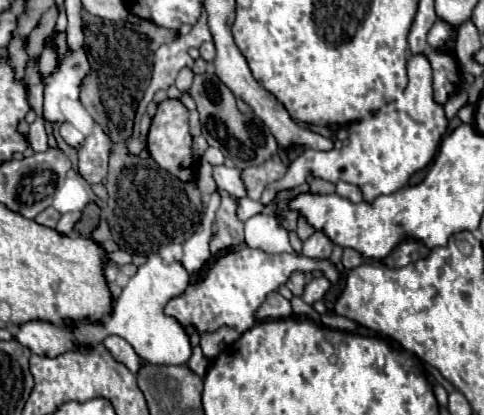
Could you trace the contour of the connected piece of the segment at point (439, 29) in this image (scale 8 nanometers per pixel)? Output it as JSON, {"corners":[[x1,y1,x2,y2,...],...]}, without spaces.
{"corners":[[437,20,427,34,427,42,431,50,437,52,453,52,457,42,457,28,445,20]]}

